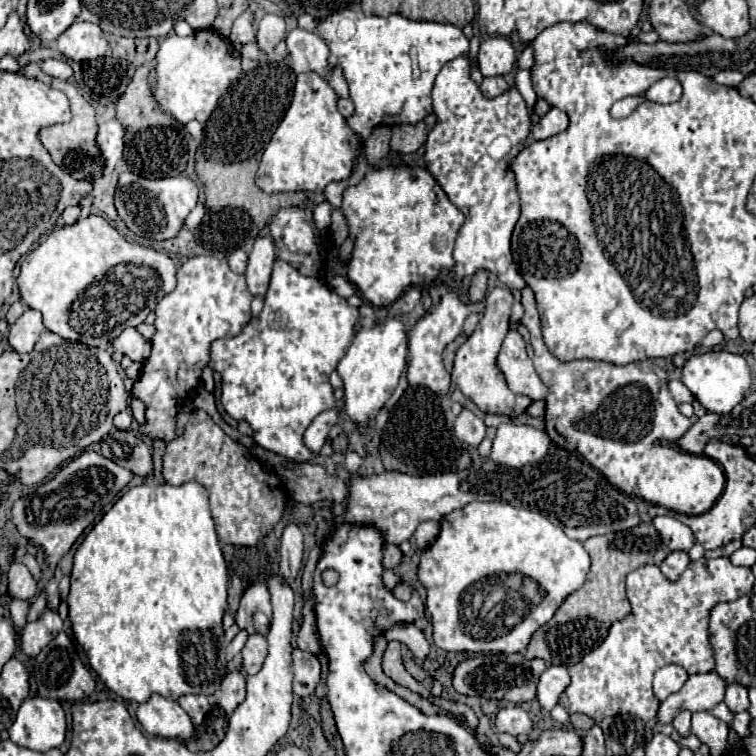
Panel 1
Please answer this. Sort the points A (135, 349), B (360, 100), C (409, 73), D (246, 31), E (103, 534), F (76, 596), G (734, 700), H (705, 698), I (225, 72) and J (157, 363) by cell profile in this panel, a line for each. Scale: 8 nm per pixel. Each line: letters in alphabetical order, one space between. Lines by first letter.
A
B C
D
E F
G
H
I
J

